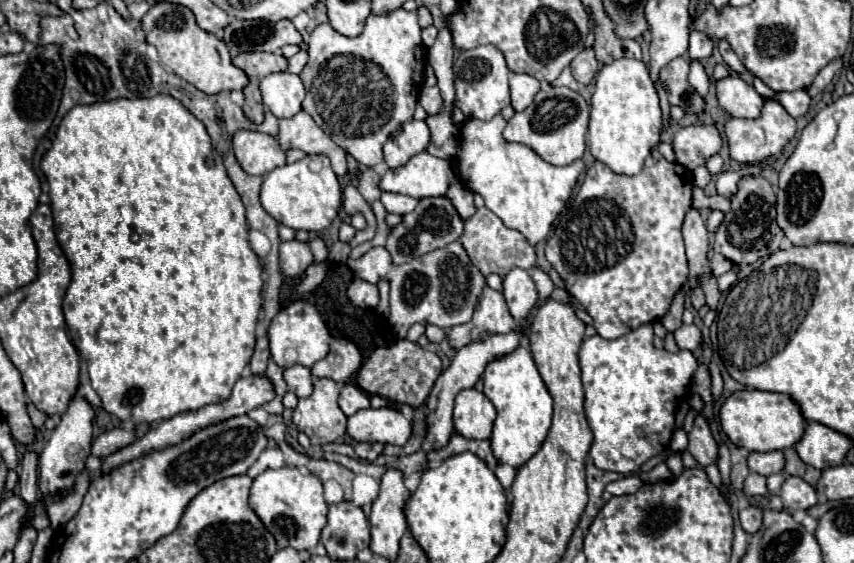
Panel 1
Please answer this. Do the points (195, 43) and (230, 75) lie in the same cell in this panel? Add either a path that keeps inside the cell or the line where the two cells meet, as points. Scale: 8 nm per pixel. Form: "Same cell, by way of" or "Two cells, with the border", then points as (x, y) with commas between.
Same cell, by way of (201, 48), (221, 70)

